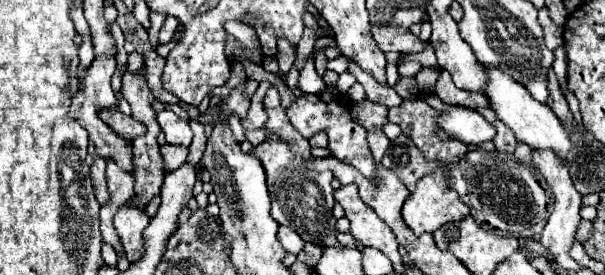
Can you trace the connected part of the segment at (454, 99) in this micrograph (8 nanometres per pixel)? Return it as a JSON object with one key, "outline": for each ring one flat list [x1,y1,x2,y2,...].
{"outline":[[442,71,438,81,436,81,436,95,448,103,448,105,464,105,468,109,478,109,478,107,488,107,488,99,484,93,472,93,466,89,458,89,448,77,448,71]]}

